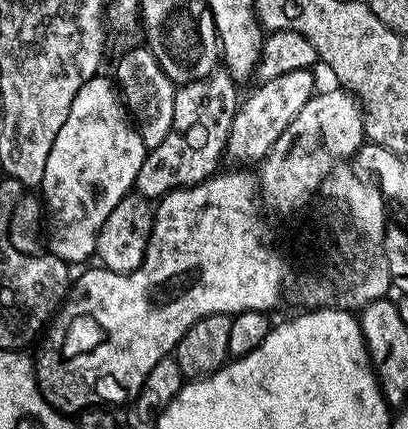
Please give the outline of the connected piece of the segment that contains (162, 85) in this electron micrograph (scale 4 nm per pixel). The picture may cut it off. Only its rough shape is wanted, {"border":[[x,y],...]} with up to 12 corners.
{"border":[[145,45],[112,75],[147,151],[172,129],[176,84]]}

